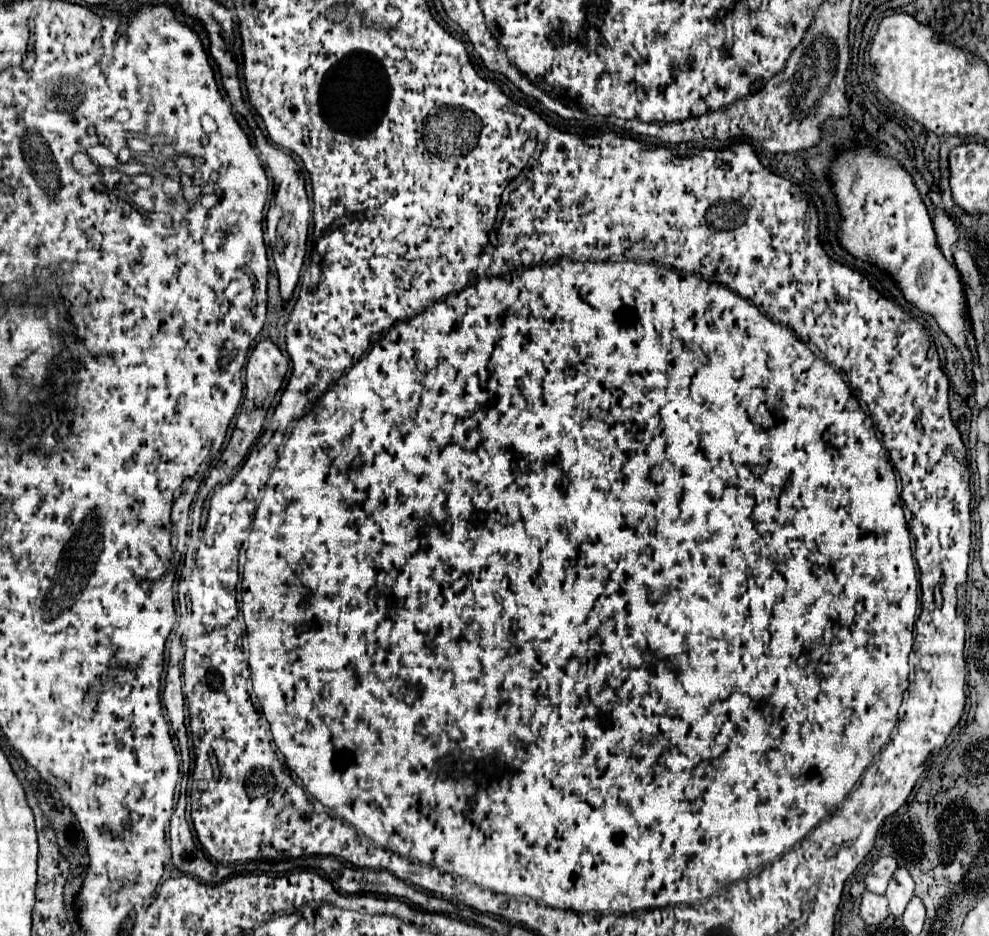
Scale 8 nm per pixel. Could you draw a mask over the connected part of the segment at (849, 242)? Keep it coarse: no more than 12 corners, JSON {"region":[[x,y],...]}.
{"region":[[858,146],[830,176],[840,244],[972,354],[966,288],[896,160]]}

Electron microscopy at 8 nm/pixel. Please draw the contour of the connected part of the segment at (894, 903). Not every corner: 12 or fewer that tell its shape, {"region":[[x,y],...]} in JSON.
{"region":[[904,866],[890,880],[886,898],[898,918],[912,896],[914,880]]}

